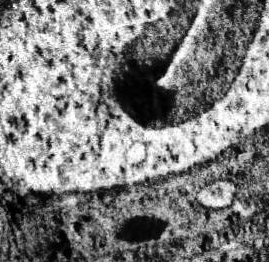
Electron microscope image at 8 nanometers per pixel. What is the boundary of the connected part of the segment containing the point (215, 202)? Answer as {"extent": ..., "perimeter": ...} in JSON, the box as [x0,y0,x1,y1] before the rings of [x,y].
{"extent":[197,179,235,209],"perimeter":[[[227,179],[213,181],[197,193],[197,203],[207,209],[225,209],[233,203],[233,199],[235,199],[235,183]]]}

